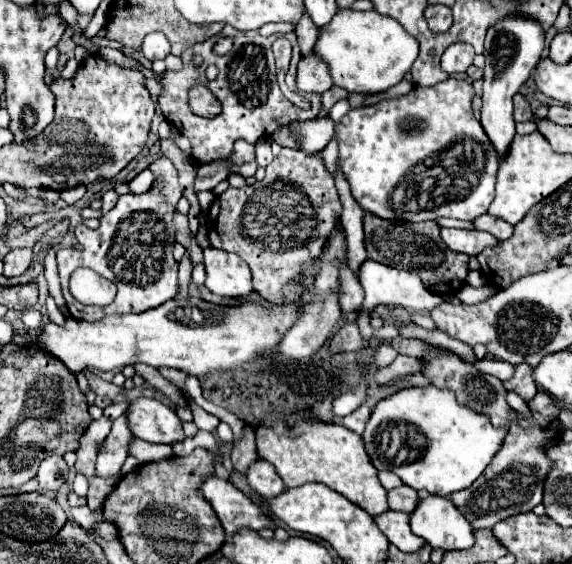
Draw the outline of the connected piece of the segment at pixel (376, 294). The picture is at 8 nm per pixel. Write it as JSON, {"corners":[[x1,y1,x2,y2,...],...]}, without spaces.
{"corners":[[366,260,366,262,362,264,362,268,360,268,360,284,362,284,362,288,364,288,365,298,361,306,361,311,363,313,360,313,360,315,357,317,356,323,363,338,363,343,364,340,368,340,368,347,369,341,374,333,379,333,377,329,372,328,370,324,370,316,368,313,375,306,379,304,396,304,396,306,404,306,408,312,422,312,422,314,428,314,432,308,436,308,436,306,442,302,442,298,440,298,438,294,432,294,430,290,424,290,424,284,420,282,418,274,414,274,414,272,408,272,408,270,390,268,390,266,384,266,384,264,378,264,378,262,372,262,372,260]]}

